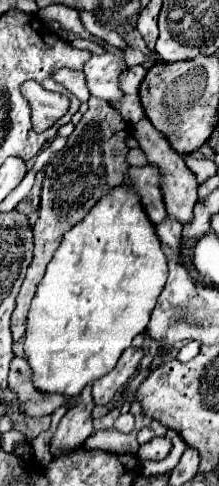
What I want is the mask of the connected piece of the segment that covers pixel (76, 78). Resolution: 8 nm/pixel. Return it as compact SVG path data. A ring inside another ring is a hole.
M63 68L63 70L53 72L51 78L53 78L57 84L65 86L69 92L73 92L81 102L87 102L87 100L89 100L89 90L87 90L87 86L85 86L85 76L83 76L83 72Z

